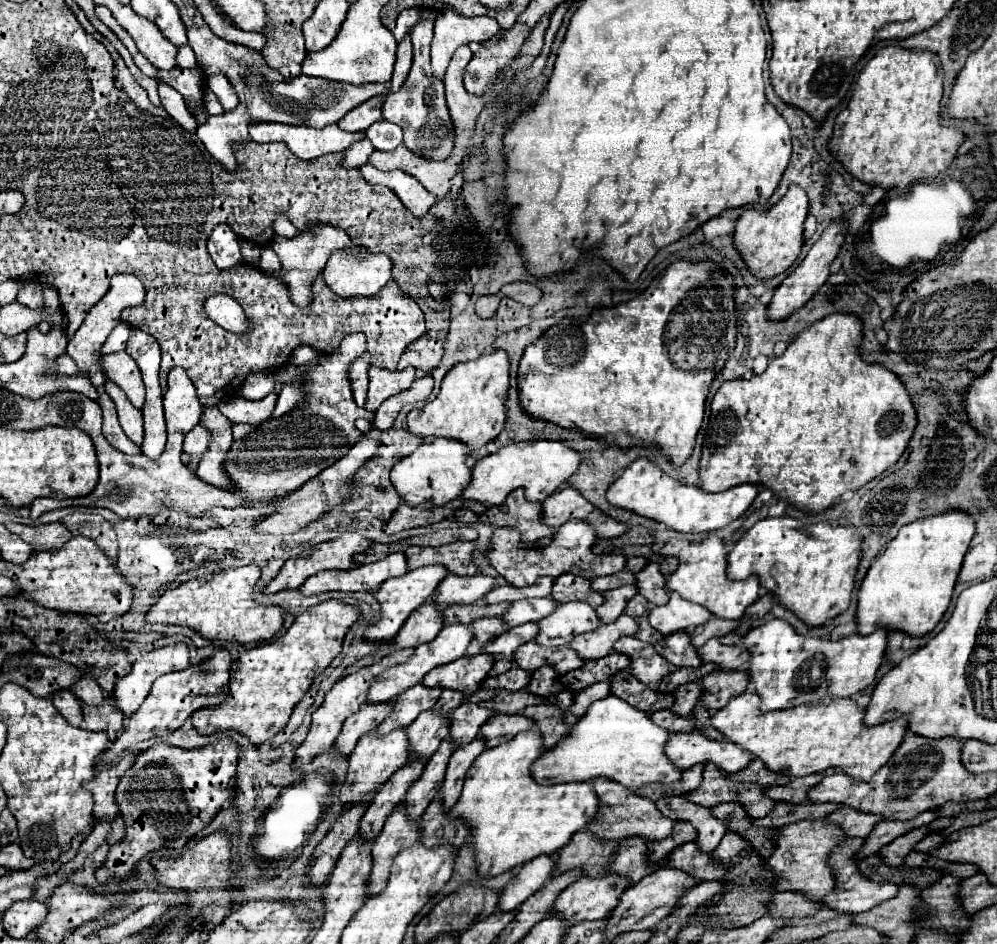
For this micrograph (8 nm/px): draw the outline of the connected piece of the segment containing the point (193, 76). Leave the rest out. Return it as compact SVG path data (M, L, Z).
M182 68L171 71L159 70L155 77L157 82L164 82L184 97L190 112L192 113L192 104L203 105L204 72L198 70L182 70Z

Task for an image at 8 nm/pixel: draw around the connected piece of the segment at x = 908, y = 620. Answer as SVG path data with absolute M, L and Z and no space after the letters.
M960 510L902 526L884 554L872 562L860 584L856 608L858 634L870 634L878 626L888 632L900 630L914 638L932 632L950 606L954 584L974 530L976 524L970 514Z

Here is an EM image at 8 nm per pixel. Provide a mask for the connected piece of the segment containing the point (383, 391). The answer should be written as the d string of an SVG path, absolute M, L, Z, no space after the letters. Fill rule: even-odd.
M370 366L368 377L369 385L365 408L375 412L386 398L411 387L416 378L416 368L406 368L402 372L390 372L390 370Z

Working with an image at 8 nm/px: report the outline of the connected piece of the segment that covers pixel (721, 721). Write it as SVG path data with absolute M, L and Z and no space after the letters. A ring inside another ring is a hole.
M754 692L736 696L722 710L712 714L710 726L720 730L728 742L742 746L760 758L772 772L794 778L824 772L828 768L840 768L852 780L868 782L874 772L890 760L906 734L906 718L872 728L864 726L864 710L860 710L850 698L832 700L828 704L804 704L766 714L758 710L758 700L760 698Z

